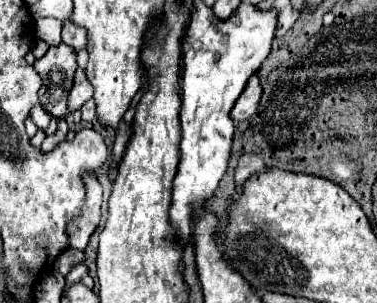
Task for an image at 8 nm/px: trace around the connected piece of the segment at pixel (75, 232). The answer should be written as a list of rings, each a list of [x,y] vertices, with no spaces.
[[[86,173],[84,183],[86,183],[86,203],[82,207],[82,215],[68,225],[70,245],[80,251],[86,249],[92,233],[96,231],[96,227],[100,223],[100,215],[102,215],[102,211],[100,211],[102,187],[100,187],[98,179],[92,173]]]

